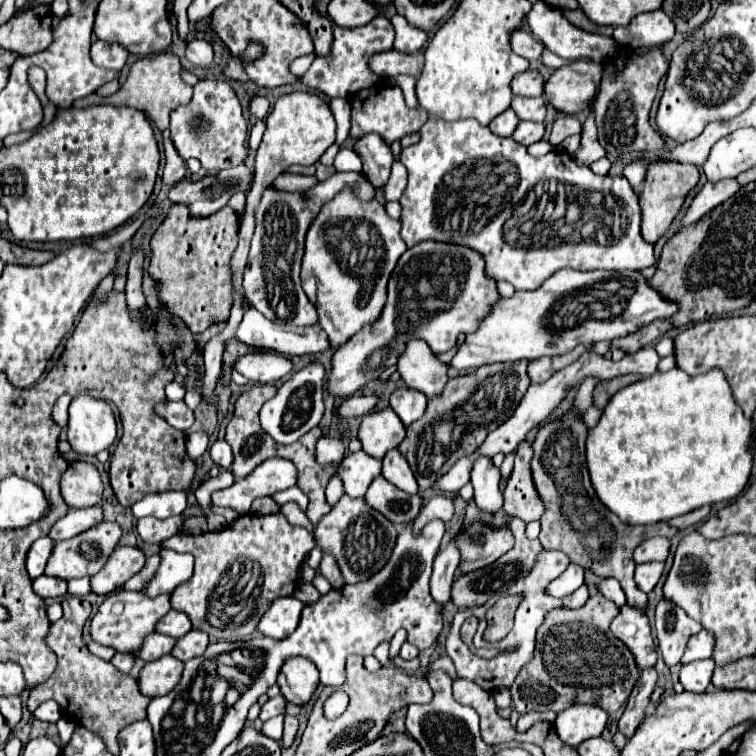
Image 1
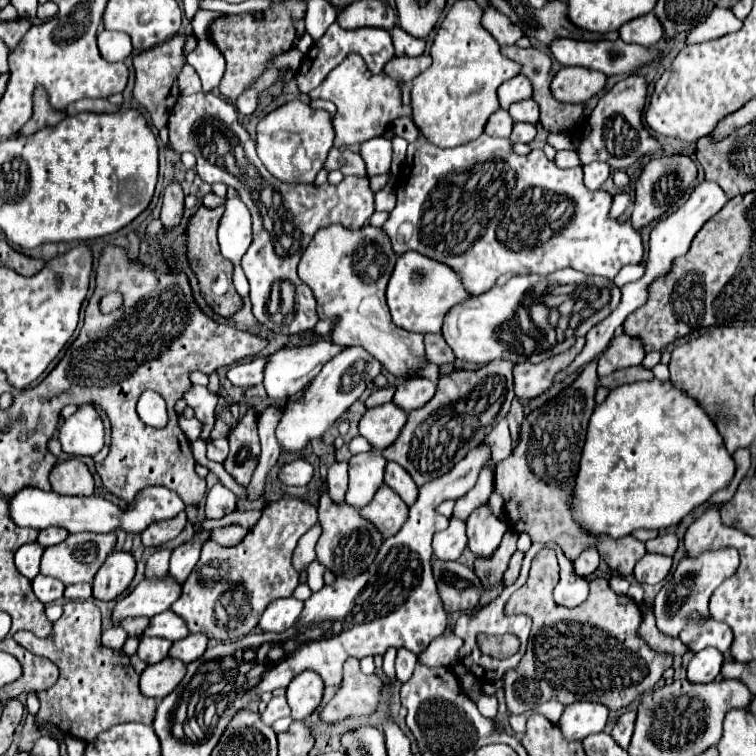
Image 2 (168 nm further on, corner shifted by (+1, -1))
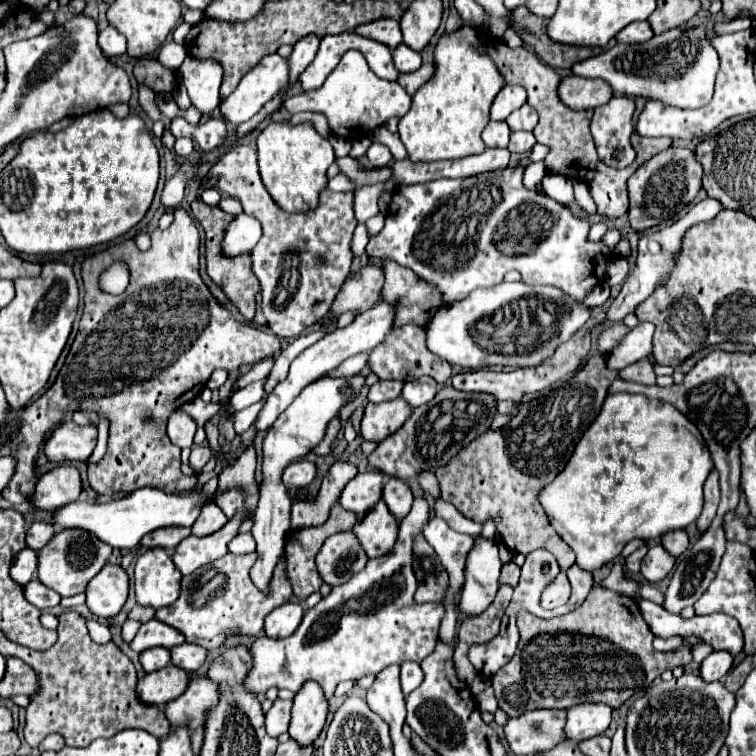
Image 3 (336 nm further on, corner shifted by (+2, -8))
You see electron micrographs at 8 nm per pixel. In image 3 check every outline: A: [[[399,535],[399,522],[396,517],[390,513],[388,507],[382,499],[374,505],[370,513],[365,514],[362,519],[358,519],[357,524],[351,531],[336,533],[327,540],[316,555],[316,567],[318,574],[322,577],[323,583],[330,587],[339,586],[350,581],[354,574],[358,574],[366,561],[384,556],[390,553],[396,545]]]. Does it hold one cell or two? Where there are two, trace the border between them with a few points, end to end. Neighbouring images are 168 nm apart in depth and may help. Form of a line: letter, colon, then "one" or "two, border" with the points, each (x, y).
A: two, border (351, 530), (358, 545), (369, 558)

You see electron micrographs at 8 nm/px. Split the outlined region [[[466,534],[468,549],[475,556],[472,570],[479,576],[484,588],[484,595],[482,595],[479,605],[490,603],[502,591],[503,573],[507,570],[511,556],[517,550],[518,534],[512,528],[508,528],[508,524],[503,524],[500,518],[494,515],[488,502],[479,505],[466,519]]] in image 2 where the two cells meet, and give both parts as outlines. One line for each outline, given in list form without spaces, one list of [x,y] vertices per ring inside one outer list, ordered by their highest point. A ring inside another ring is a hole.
[[[488,502],[482,503],[471,512],[469,518],[466,519],[466,534],[468,537],[468,549],[473,553],[475,558],[488,558],[496,551],[503,535],[508,530],[508,524],[503,524],[500,518],[494,515]]]
[[[508,528],[502,537],[501,544],[492,555],[488,558],[475,558],[472,570],[479,576],[484,588],[484,595],[479,605],[490,603],[502,591],[503,573],[507,570],[511,556],[517,550],[517,543],[518,534],[512,528]]]

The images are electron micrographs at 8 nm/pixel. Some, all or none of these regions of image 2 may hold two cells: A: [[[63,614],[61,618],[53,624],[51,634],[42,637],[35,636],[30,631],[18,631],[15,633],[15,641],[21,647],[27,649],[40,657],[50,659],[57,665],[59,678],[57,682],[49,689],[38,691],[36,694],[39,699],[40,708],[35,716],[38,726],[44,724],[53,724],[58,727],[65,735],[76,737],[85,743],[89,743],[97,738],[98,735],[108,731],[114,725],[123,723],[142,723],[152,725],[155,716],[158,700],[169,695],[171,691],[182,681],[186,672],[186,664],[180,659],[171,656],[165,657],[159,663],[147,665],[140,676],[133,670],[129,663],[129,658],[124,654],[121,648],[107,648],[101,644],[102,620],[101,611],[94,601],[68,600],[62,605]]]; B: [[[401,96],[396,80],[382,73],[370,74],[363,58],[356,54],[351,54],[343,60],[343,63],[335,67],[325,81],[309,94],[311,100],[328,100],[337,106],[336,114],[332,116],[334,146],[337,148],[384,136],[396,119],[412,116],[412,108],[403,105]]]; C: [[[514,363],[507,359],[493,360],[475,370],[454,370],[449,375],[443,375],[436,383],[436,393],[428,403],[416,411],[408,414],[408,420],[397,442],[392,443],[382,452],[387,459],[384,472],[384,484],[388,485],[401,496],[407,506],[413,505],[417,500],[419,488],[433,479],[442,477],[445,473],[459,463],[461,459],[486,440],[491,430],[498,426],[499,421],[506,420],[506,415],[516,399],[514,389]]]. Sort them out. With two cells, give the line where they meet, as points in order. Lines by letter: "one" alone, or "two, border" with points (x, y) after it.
A: two, border (140, 676), (138, 680), (139, 690), (143, 694), (154, 697), (157, 700)
B: one
C: two, border (387, 462), (389, 460), (396, 462), (410, 476), (418, 488)

